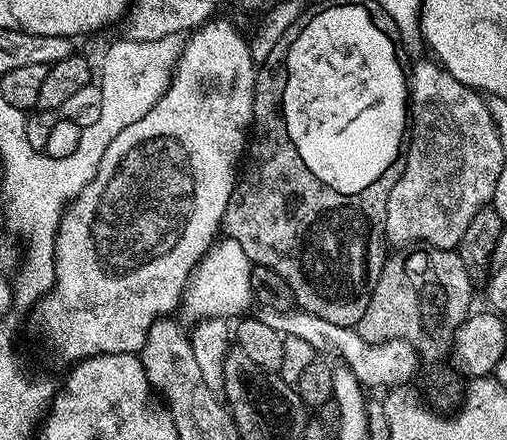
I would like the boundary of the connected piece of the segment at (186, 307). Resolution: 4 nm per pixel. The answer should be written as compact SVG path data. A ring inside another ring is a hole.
M225 236L219 237L210 251L202 257L198 269L194 271L180 303L181 313L186 313L190 320L201 318L224 318L227 320L241 317L252 306L250 293L250 272L252 263L244 256L244 248L236 240Z

